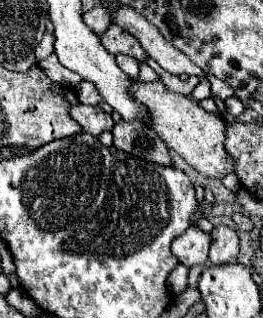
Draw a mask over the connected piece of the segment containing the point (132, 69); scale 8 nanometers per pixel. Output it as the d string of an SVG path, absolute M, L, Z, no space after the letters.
M116 54L116 64L120 70L124 70L130 78L138 78L138 68L140 64L136 64L136 60L124 56L124 54Z

